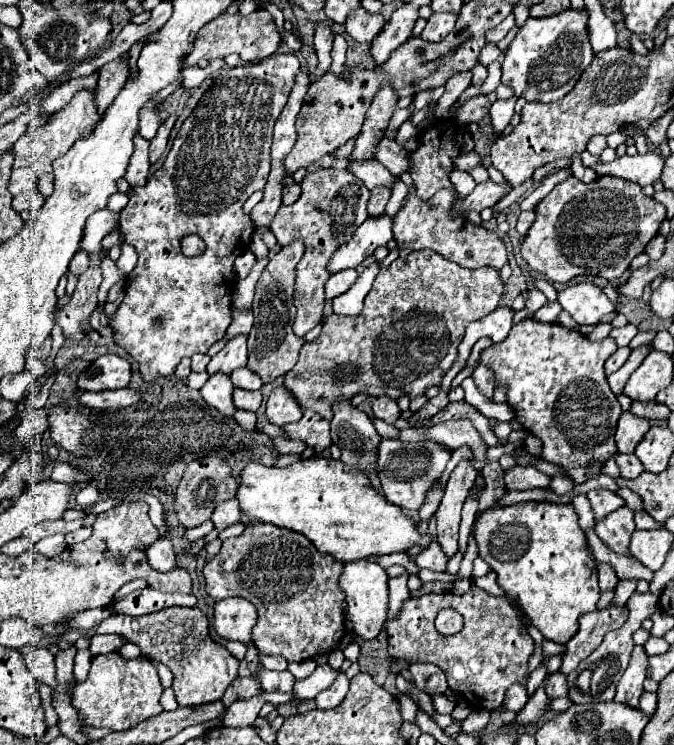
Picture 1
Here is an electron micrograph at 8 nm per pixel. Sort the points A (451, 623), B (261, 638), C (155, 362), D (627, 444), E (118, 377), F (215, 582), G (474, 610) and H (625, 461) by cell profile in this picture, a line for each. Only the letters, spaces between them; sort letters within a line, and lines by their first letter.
A
B F
C
D
E
G
H

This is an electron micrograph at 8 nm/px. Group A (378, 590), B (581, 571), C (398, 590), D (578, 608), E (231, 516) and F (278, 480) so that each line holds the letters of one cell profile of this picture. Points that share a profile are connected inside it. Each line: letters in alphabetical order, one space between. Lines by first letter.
A
B D
C
E
F

